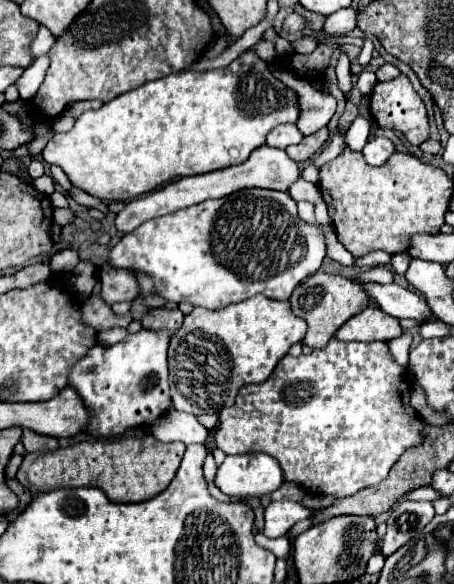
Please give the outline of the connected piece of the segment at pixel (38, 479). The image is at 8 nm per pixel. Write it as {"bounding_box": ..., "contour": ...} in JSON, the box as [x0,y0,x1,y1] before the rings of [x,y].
{"bounding_box":[16,435,186,503],"contour":[[[152,435],[134,439],[104,439],[81,441],[56,451],[28,453],[16,473],[16,479],[32,493],[54,491],[60,487],[98,487],[116,503],[138,503],[162,493],[174,479],[186,445],[160,443]]]}

